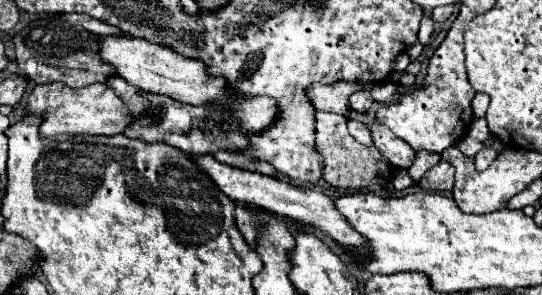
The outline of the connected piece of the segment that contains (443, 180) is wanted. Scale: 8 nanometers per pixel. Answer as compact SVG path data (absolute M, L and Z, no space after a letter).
M440 162L428 170L428 174L420 180L420 188L428 192L450 192L454 184L454 166L448 162Z

